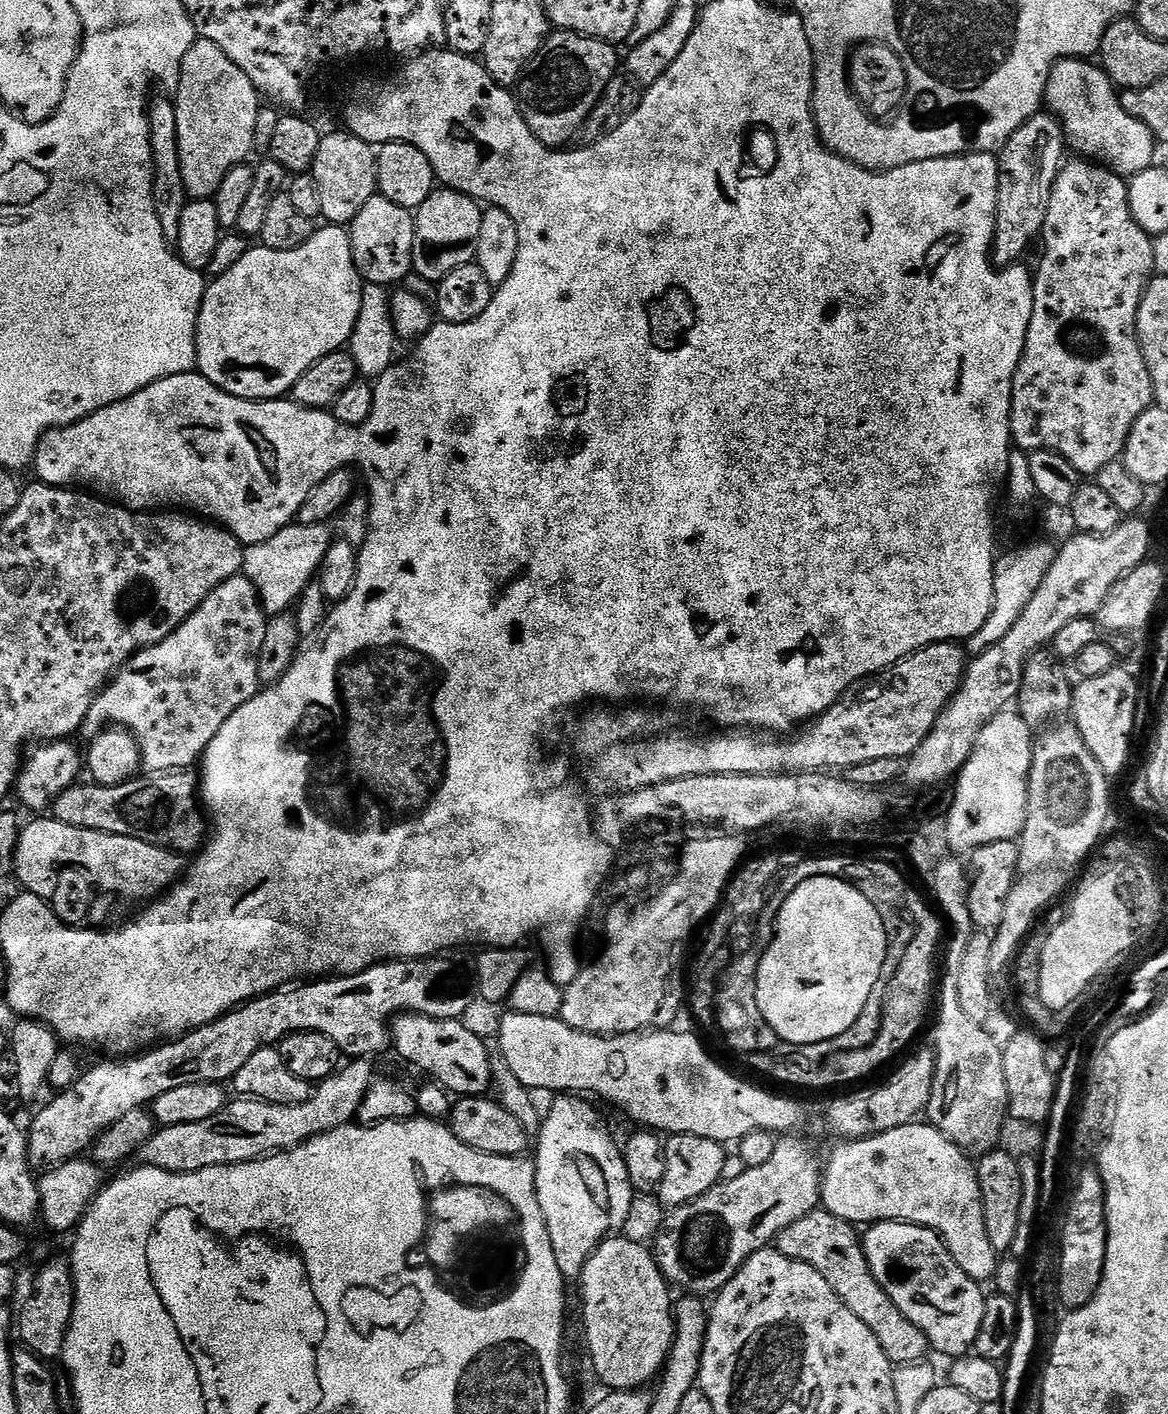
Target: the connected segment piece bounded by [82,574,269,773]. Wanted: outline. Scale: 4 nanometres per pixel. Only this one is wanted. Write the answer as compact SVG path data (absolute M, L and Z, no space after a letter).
M241 574L231 576L208 593L204 601L166 638L135 652L119 672L97 692L83 722L83 731L97 734L115 726L131 733L140 748L143 767L149 773L188 770L203 757L204 749L224 723L261 687L258 678L258 650L266 638L269 617L256 595L256 587Z

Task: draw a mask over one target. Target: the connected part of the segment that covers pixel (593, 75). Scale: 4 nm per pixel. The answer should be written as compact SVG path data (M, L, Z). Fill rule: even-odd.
M556 30L545 40L544 45L538 50L538 54L534 54L534 58L530 58L530 62L525 66L523 74L517 78L514 85L516 110L526 122L526 126L547 148L556 150L567 145L564 143L575 132L577 135L583 129L590 110L596 108L596 104L606 90L606 86L617 75L618 56L616 60L616 52L617 49L613 45L606 43L605 40L580 36L577 32Z

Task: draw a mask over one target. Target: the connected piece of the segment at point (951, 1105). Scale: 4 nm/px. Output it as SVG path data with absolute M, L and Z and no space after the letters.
M948 976L938 998L940 1014L936 1020L936 1074L934 1090L926 1109L927 1123L937 1128L965 1153L993 1151L1005 1120L1009 1118L1008 1092L1003 1069L1003 1048L999 1048L983 1026L970 1022L958 997L955 977Z

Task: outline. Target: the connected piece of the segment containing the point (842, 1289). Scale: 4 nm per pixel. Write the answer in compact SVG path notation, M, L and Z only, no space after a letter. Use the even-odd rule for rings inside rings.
M817 1210L786 1226L786 1230L776 1235L774 1246L782 1255L806 1262L806 1266L814 1266L814 1270L830 1282L834 1294L844 1300L844 1305L854 1310L854 1314L874 1330L874 1338L878 1338L882 1350L886 1350L886 1358L893 1365L918 1364L927 1357L924 1355L930 1352L930 1345L926 1334L922 1334L922 1330L918 1330L918 1326L914 1326L914 1322L894 1306L890 1294L878 1286L878 1278L874 1278L870 1270L870 1262L866 1262L861 1233L853 1225L834 1214Z

